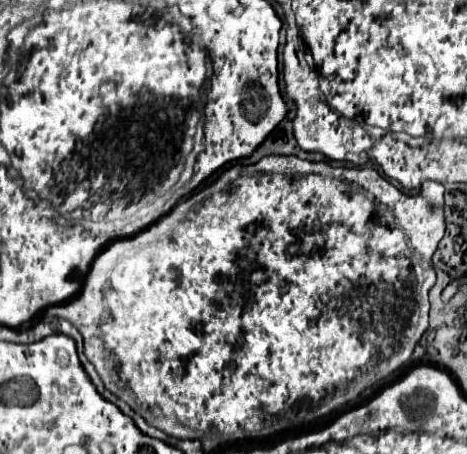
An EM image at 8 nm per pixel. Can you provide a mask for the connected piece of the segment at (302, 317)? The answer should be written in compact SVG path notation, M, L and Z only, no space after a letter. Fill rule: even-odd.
M270 154L270 156L264 156L262 160L258 160L256 164L250 164L250 166L236 164L236 166L232 166L232 168L226 168L214 182L208 184L208 190L200 190L200 208L192 208L192 212L188 212L188 216L184 216L184 220L180 220L180 228L176 228L176 232L168 232L168 236L148 236L148 240L140 240L140 244L138 244L138 246L140 246L140 252L136 252L136 256L124 256L124 260L116 260L116 264L112 264L112 272L104 272L104 280L106 280L106 282L104 282L104 306L106 306L106 308L104 308L104 306L94 306L94 300L92 300L90 292L84 292L84 294L74 296L72 300L68 300L68 302L64 302L64 304L60 304L60 306L48 308L46 312L48 312L48 316L66 318L68 322L72 322L72 324L80 330L80 334L82 334L82 338L84 338L84 354L86 354L86 358L94 364L98 376L104 378L104 372L108 372L108 368L110 368L110 372L118 374L120 386L122 386L126 392L132 394L132 410L134 410L136 414L140 414L150 426L156 426L158 430L162 430L162 432L166 432L166 434L170 434L170 436L176 436L176 438L182 438L182 430L184 430L184 434L186 434L186 428L192 430L192 434L194 434L196 438L202 438L202 436L204 436L204 438L206 438L206 436L208 436L208 438L214 438L214 436L236 434L236 432L238 432L238 434L242 432L242 436L246 436L246 438L272 436L272 434L276 434L276 432L282 432L284 428L286 428L286 430L288 430L288 428L296 428L296 424L308 424L308 420L316 420L316 416L326 416L326 414L330 414L330 412L336 410L338 406L344 406L346 402L358 398L368 386L374 386L376 382L384 380L386 374L396 372L400 366L404 366L404 364L412 358L412 352L414 352L416 342L418 342L418 340L422 338L422 334L428 330L428 328L422 328L422 324L418 324L418 320L420 320L420 322L428 320L428 292L430 292L430 288L436 284L437 280L435 269L432 268L432 254L434 254L438 242L442 240L444 230L446 230L446 222L444 222L444 186L438 184L438 182L426 182L424 188L420 190L420 194L404 196L398 188L394 188L394 186L392 186L378 170L374 170L374 168L365 167L360 168L360 170L356 170L356 168L332 168L332 166L326 164L326 162L306 162L306 160L300 160L300 158L296 158L296 156L274 156L274 154ZM230 174L240 174L240 176L230 182ZM348 212L360 212L362 216L356 218L356 214L354 214L354 218L346 220L346 218L348 218L348 216L346 216ZM334 230L340 230L340 250L336 250L336 252L334 252ZM342 230L344 230L344 232L350 232L350 230L352 230L352 232L354 232L354 230L368 230L366 246L350 246L352 242L350 242L350 238L348 238L348 242L346 242L348 248L342 248L342 236L344 236ZM104 350L106 350L108 368L104 368Z

